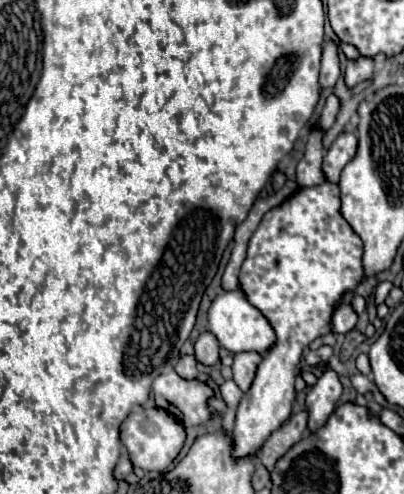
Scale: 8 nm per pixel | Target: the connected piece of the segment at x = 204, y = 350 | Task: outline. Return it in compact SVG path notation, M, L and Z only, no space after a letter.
M205 332L197 338L195 360L205 366L213 366L219 362L219 342L215 340L215 336L211 332Z

